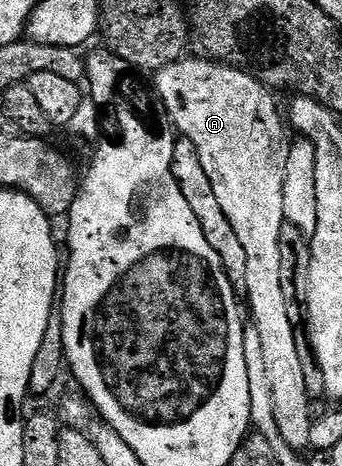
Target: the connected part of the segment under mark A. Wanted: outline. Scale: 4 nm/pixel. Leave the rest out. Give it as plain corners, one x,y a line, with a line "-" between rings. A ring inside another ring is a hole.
184,58
154,73
156,88
154,91
162,107
167,109
167,115
176,133
189,138
189,142
197,146
197,154
201,154
201,166
205,166
205,174
209,174
209,182
213,182
213,190
217,193
217,202
221,202
225,218
229,218
233,230
237,230
237,238
241,238
241,247
245,250
247,287
245,299
251,307
250,323
261,338
263,365
273,394
273,418
277,420
277,430
281,430
281,438
285,438
288,446
303,450
309,445
309,430
313,423
313,415
311,416
313,396
307,391
305,366
301,366
299,353
301,340
300,337
295,337
297,324
292,320
291,312
285,310
285,293
281,291
281,246
279,245
281,230
285,223
283,219
285,166
289,166
292,141
287,140
288,129
285,127
284,117
283,120
279,117
279,108
271,97
274,96
272,89
242,68
233,68
217,60
194,59

